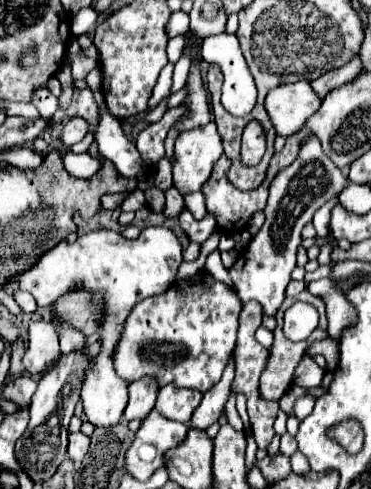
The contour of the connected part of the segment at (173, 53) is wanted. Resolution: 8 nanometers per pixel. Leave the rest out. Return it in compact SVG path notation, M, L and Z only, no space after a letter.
M179 35L169 40L166 49L169 62L176 63L178 61L183 53L184 44L184 35Z

